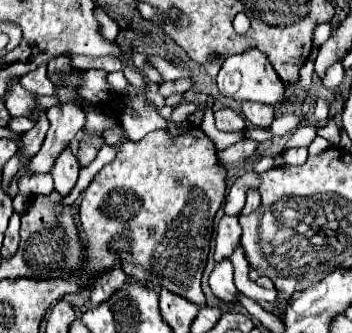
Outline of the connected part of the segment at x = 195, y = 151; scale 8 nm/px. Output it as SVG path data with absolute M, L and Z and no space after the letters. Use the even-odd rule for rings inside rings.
M196 127L188 129L178 141L170 141L164 129L148 133L140 141L124 141L116 159L102 167L80 203L80 221L86 231L86 273L122 265L124 273L136 281L148 281L158 287L186 297L196 305L204 305L200 277L208 259L212 219L222 207L226 195L226 171L218 167L214 143Z

